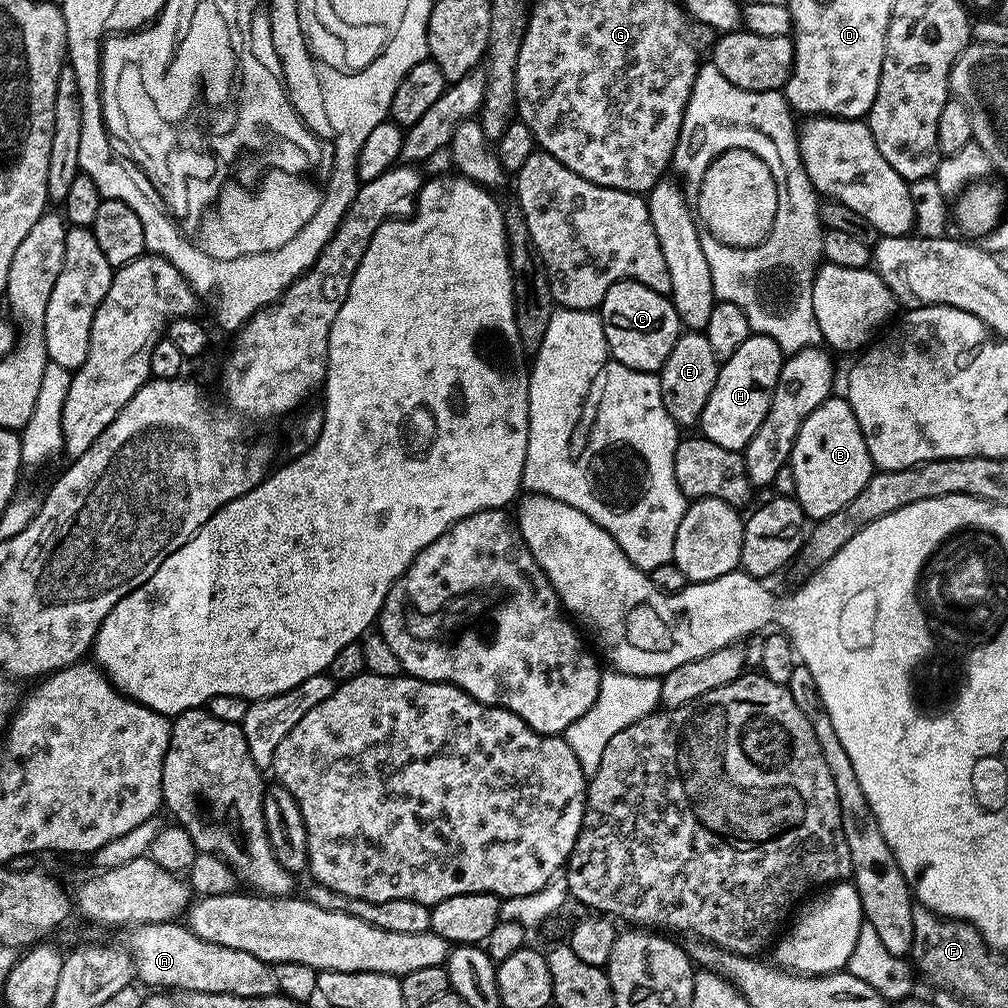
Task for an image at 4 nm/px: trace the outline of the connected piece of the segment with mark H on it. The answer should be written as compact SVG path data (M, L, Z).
M748 335L746 342L742 342L742 346L738 346L738 350L720 365L718 382L714 382L714 390L710 390L710 398L706 398L706 410L700 415L699 435L710 442L718 442L718 446L726 446L726 450L743 453L750 438L758 434L766 410L770 410L774 386L785 359L785 353L780 351L774 338Z

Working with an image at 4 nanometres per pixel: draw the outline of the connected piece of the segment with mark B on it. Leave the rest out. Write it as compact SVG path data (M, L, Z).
M829 398L822 402L822 406L818 406L818 410L814 410L806 422L802 422L790 461L796 483L794 499L802 506L805 517L812 522L842 510L850 498L858 498L858 490L866 486L874 471L872 459L866 450L866 438L862 438L854 410L847 399L836 399Z

